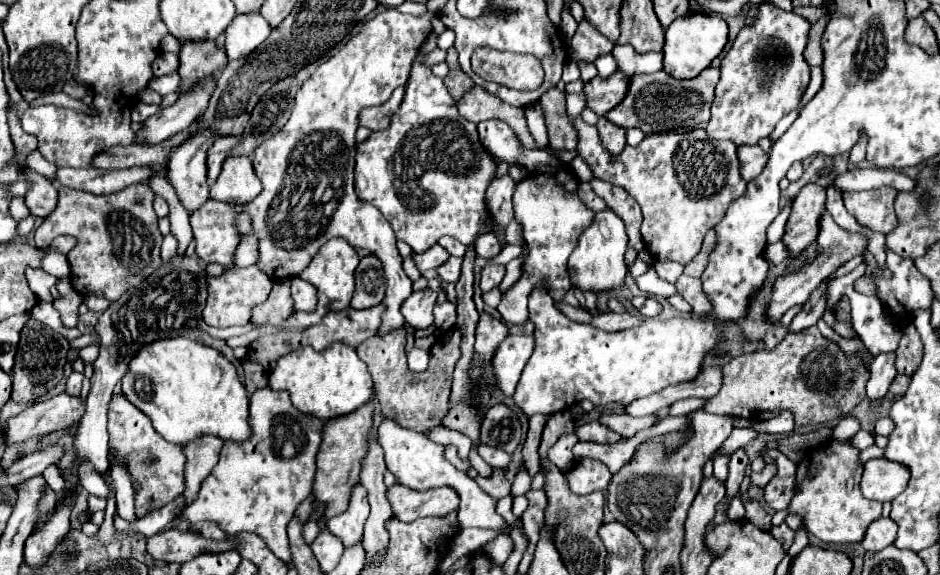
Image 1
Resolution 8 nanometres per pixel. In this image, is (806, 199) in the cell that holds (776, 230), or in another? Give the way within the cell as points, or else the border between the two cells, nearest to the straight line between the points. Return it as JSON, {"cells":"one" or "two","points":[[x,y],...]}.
{"cells":"two","points":[[782,242],[783,236],[785,235],[785,226],[787,225],[787,220],[791,215],[791,208],[794,199]]}

